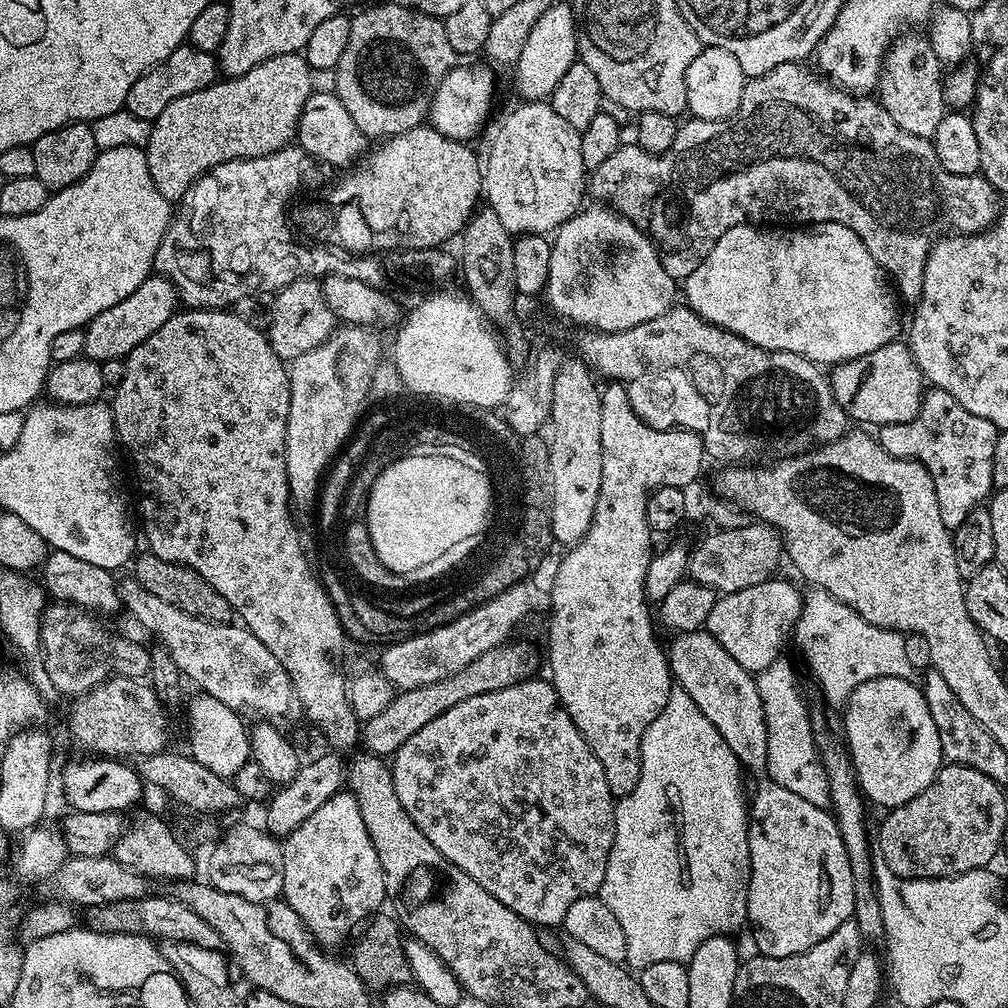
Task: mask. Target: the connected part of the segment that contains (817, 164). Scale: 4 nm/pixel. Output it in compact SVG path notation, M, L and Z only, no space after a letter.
M803 63L783 64L782 66L774 66L774 70L770 70L761 76L751 77L747 81L745 90L742 92L742 102L738 105L738 110L731 119L724 121L702 121L695 118L688 118L688 121L681 123L676 129L676 137L674 138L674 146L670 146L670 150L666 150L660 156L650 154L646 150L642 150L640 145L635 142L621 143L618 150L614 150L614 154L610 154L610 158L606 158L606 162L602 162L602 166L591 169L590 179L587 181L587 191L596 202L603 202L605 205L611 206L620 215L625 216L630 222L634 222L634 226L638 226L646 235L656 241L657 245L662 249L662 259L666 266L666 274L670 274L670 278L677 282L683 282L688 279L690 274L694 274L694 270L698 270L698 266L702 266L702 258L706 258L706 254L710 254L710 250L714 250L714 242L718 242L718 238L722 238L722 234L726 234L726 230L730 230L733 226L742 226L743 224L755 224L757 226L807 226L810 224L841 224L842 226L850 226L850 230L854 230L854 234L858 234L858 238L862 238L862 242L866 245L866 250L870 250L870 255L874 257L874 262L878 262L878 266L884 270L884 275L894 285L895 291L901 297L904 296L911 302L919 301L922 294L922 282L924 281L924 271L926 270L926 258L930 254L933 244L937 240L949 234L971 234L974 232L987 232L996 220L996 217L1002 207L1001 197L996 191L996 187L991 184L982 174L975 176L963 176L962 174L950 174L950 170L946 170L946 166L942 166L942 162L938 162L936 152L932 149L931 140L923 140L914 134L906 134L906 130L902 130L902 126L898 126L898 122L894 122L894 118L890 118L890 114L886 114L886 110L880 105L879 99L869 98L867 95L856 95L851 92L845 92L843 88L832 83L831 80L823 75L817 74L815 71L807 72Z

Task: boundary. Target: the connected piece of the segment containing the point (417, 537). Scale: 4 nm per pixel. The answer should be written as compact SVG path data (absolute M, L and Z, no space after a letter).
M449 454L414 455L401 455L381 470L366 501L370 542L374 542L378 558L382 558L382 566L392 572L395 568L416 568L416 564L424 564L424 560L440 556L440 552L444 552L448 544L468 542L472 532L484 525L484 508L488 508L488 488L484 488L484 480L480 480L476 472L468 472L465 464L454 464L454 458Z

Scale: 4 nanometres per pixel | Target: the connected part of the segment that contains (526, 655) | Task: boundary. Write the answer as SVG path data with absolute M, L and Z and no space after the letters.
M514 641L505 642L492 651L486 651L481 658L470 662L458 674L451 675L442 682L399 691L385 710L363 723L360 739L361 745L365 746L363 749L381 758L395 755L397 749L405 744L406 739L413 737L428 722L433 721L458 702L466 698L477 697L480 693L506 689L510 685L531 679L537 673L535 670L538 666L538 654L528 643Z

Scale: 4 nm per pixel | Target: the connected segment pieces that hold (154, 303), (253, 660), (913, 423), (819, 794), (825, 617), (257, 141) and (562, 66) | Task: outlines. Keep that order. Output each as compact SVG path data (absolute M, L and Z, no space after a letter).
M149 275L148 279L130 294L130 298L122 298L118 306L110 306L110 310L102 310L84 328L84 356L97 362L106 360L124 360L158 326L166 326L166 322L178 311L178 293L176 287L165 276Z
M132 574L119 581L118 591L123 611L128 611L150 635L157 636L155 639L169 651L181 677L193 680L203 695L218 698L235 712L253 712L256 718L276 718L272 716L293 707L292 680L282 662L243 623L216 623L191 616L148 593Z
M934 387L925 391L918 414L910 418L910 422L882 424L878 428L878 439L885 450L898 458L917 460L928 471L934 482L934 494L938 494L942 522L950 530L960 528L966 518L993 495L997 435L998 429L986 422L986 418L970 414L970 410L958 406L946 390Z
M775 660L766 670L755 673L768 727L767 775L774 782L778 782L778 786L786 786L786 790L806 798L806 802L814 802L814 806L819 808L828 808L828 779L826 770L820 765L816 747L817 733L812 726L812 712L800 693L795 670L786 660Z
M813 587L811 591L804 596L804 608L794 629L794 641L800 647L805 662L812 667L830 703L847 705L862 682L887 676L906 680L913 675L910 661L906 658L905 633L866 622L866 618L859 616L851 606L843 604L826 590Z
M278 54L274 58L266 58L266 62L254 66L254 70L246 70L246 74L229 76L206 86L206 90L194 90L194 94L174 98L174 102L170 102L170 106L166 106L166 110L152 121L152 133L146 145L150 178L154 178L158 194L170 202L179 202L192 183L214 166L227 160L262 158L293 143L298 136L306 102L313 94L311 73L312 67L303 54Z
M558 2L550 10L546 10L546 14L542 14L542 18L538 18L538 22L534 24L534 30L530 30L530 38L526 38L526 46L522 48L520 61L514 66L516 72L516 84L520 87L521 97L525 101L544 100L551 97L554 86L558 86L558 82L562 82L562 74L566 74L566 70L570 70L572 64L578 60L578 21L576 13L571 7L568 8L564 2Z

